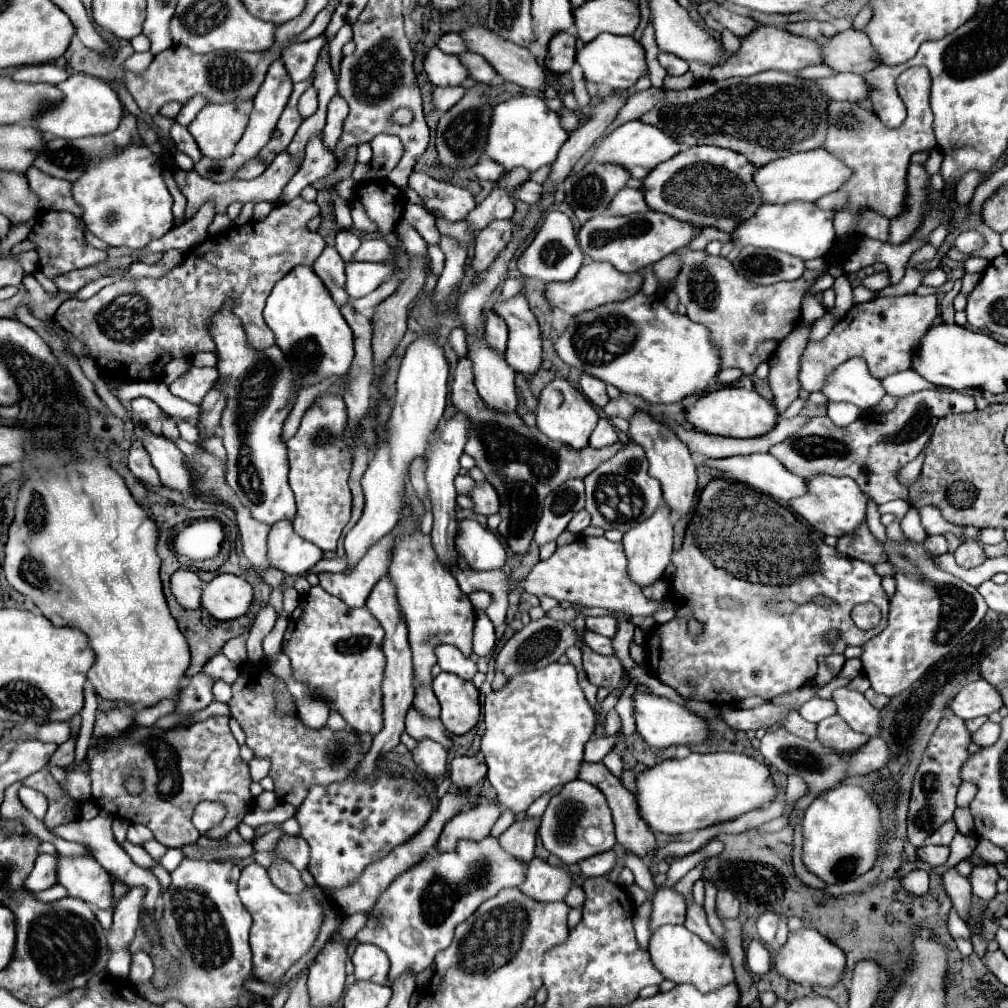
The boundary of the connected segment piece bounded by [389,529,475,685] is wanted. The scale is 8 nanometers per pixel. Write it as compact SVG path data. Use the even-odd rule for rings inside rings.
M419 529L405 539L397 539L389 575L397 587L397 599L409 627L409 645L413 651L413 681L431 685L431 669L437 663L435 647L443 643L455 645L465 657L473 653L471 639L475 627L475 609L455 581L455 577L437 561L431 541Z

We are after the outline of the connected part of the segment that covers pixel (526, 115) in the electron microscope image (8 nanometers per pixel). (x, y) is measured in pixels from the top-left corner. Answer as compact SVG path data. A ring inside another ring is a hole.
M521 95L501 101L493 107L483 153L501 167L505 167L505 171L513 167L537 171L539 167L553 163L557 159L557 153L565 141L567 131L559 125L559 115L555 111L549 111L541 97Z

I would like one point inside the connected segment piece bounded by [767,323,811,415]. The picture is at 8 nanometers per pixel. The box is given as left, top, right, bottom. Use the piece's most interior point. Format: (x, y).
(783, 378)

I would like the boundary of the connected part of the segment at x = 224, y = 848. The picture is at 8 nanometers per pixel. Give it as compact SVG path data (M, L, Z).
M231 831L229 835L221 839L207 839L205 835L199 837L197 843L183 845L181 851L185 857L197 859L197 861L229 861L229 859L247 859L253 855L251 843L245 841L237 831Z

